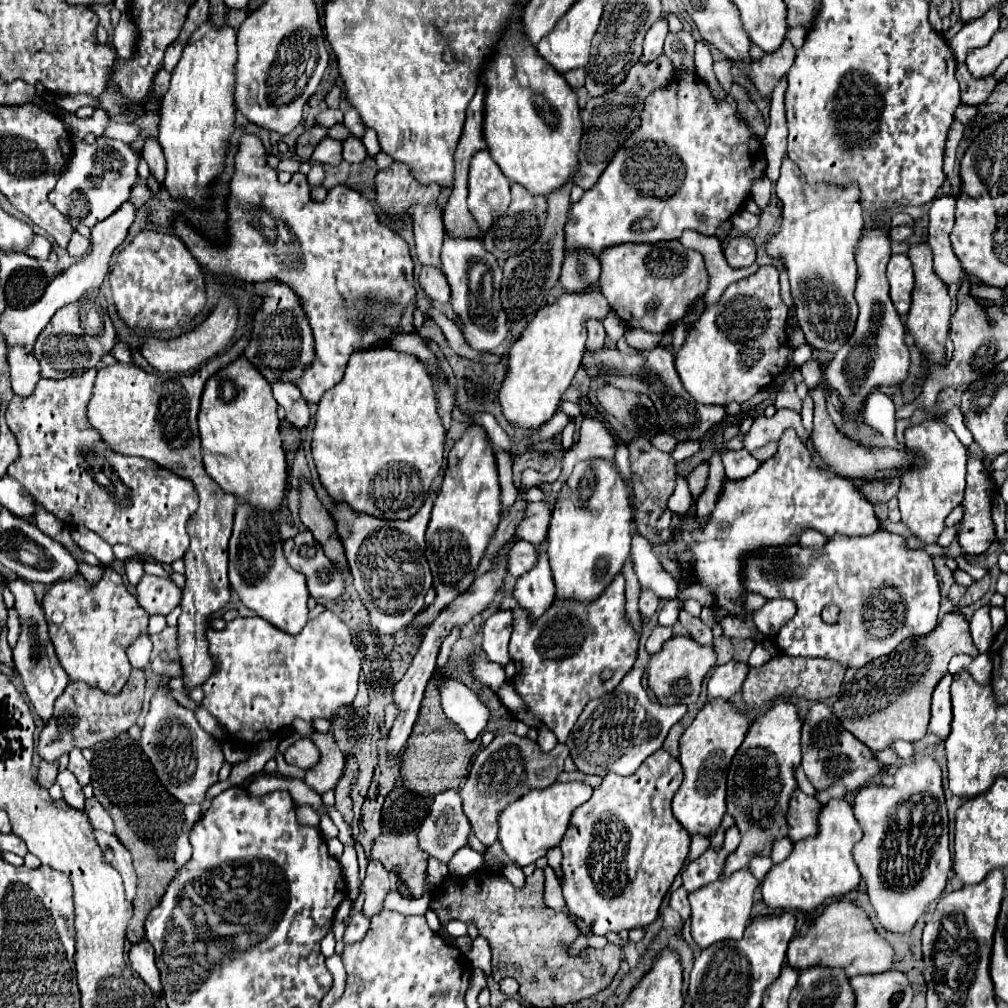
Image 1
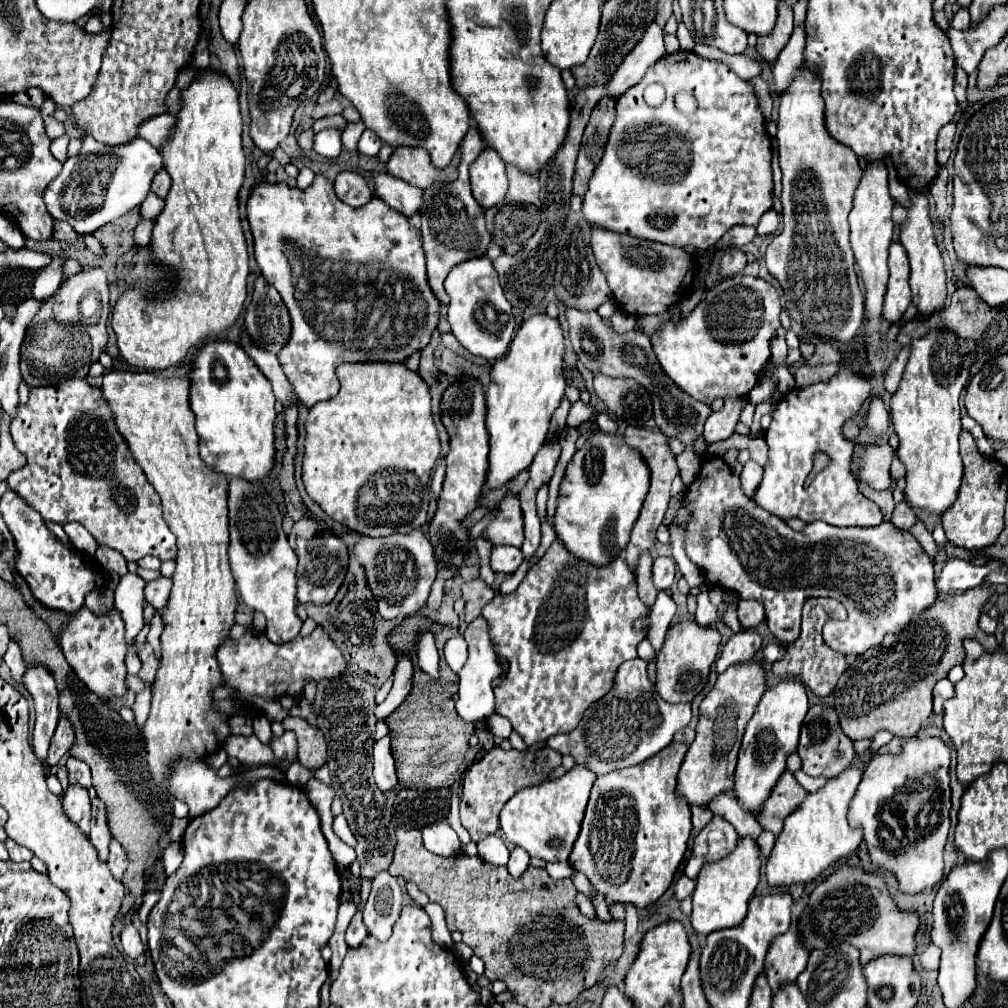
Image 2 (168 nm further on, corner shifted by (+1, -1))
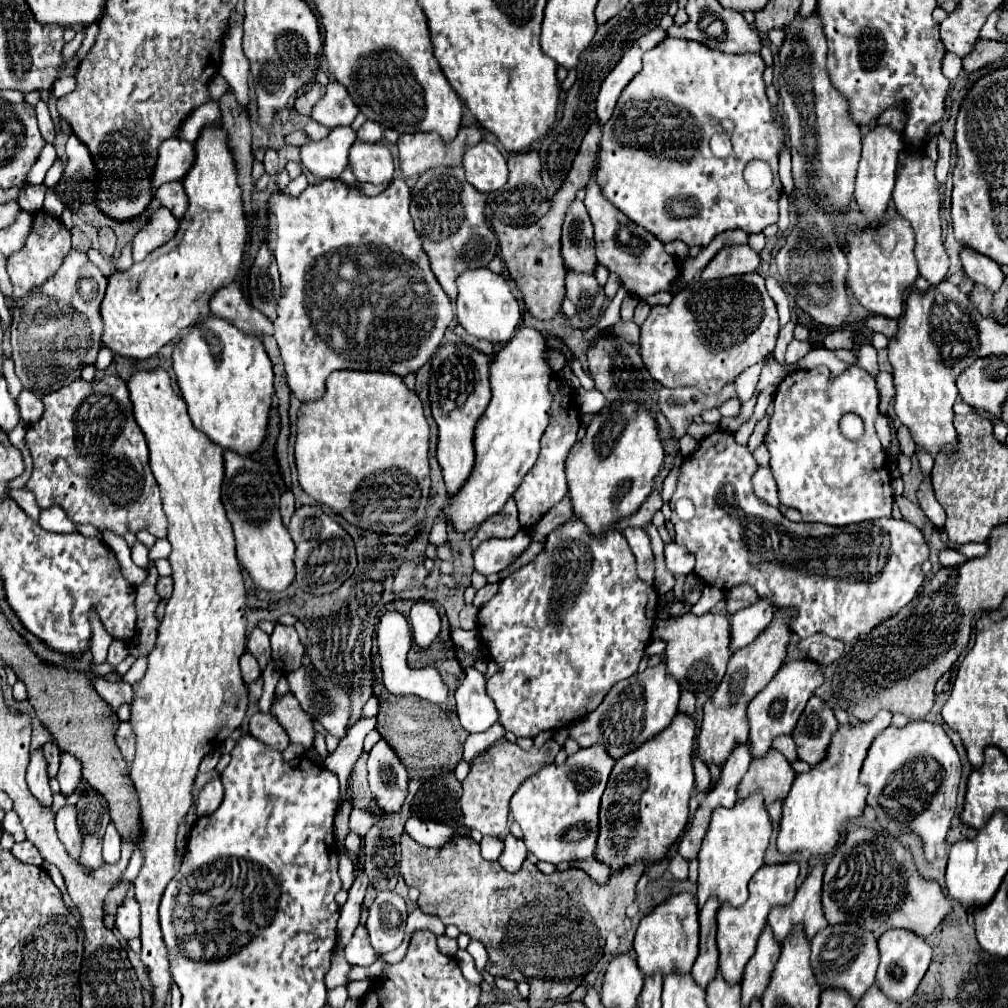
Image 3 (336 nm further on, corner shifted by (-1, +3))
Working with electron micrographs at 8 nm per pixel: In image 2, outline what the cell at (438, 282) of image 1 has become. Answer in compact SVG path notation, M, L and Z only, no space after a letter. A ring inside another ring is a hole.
M472 127L462 141L462 161L458 165L460 169L458 179L454 183L436 183L424 189L424 203L420 207L420 221L422 221L420 231L422 231L424 251L426 251L428 283L442 305L448 305L450 301L444 291L444 279L452 271L452 267L462 261L486 255L486 249L490 243L490 233L484 225L484 209L472 197L470 181L468 181L468 165L478 157L482 149L484 145L482 145L480 133L476 127Z

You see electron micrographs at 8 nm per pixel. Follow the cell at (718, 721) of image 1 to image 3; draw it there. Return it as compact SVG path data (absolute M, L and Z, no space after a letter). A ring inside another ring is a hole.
M776 613L766 631L752 641L748 647L734 651L726 669L724 679L720 681L714 695L704 705L704 719L696 737L696 757L704 761L706 767L718 765L722 767L728 755L740 745L748 741L748 725L746 725L746 707L754 699L754 695L770 683L770 679L778 673L780 665L786 657L786 645L790 639L790 627L784 613Z

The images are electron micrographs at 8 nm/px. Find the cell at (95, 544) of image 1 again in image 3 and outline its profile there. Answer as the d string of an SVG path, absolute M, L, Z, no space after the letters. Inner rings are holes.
M50 507L44 509L40 519L38 519L40 527L46 531L54 531L54 533L76 533L76 523L72 523L68 519L68 515L64 515L64 511L60 507Z

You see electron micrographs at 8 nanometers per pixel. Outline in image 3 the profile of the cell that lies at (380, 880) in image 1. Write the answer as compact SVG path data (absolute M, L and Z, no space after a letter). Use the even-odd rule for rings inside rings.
M384 889L376 895L366 921L370 943L376 953L394 951L402 943L406 917L406 901L398 893Z

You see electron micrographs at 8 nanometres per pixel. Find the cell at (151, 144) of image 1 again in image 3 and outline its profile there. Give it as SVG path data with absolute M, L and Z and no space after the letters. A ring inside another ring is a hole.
M164 183L164 185L156 191L156 199L158 199L164 207L168 207L176 219L180 219L180 217L184 215L186 205L188 205L188 199L186 199L186 193L184 193L182 183Z

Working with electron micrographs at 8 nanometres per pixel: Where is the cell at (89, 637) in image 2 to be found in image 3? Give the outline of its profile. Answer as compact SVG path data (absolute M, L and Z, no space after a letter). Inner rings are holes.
M86 671L94 689L102 695L102 699L116 711L122 703L132 703L134 689L130 683L110 683L104 677L92 677L92 671Z

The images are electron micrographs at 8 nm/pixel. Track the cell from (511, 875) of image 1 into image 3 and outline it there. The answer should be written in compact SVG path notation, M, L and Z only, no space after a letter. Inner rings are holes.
M508 835L504 839L504 851L498 857L498 863L506 871L514 873L514 871L520 871L524 859L526 859L526 845L524 845L524 841L522 839L516 839L514 835Z

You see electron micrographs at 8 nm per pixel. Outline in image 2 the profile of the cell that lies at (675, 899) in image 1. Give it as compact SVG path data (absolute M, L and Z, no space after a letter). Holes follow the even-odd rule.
M684 873L678 877L678 881L676 881L676 885L674 885L674 893L676 893L676 897L682 901L684 897L688 897L688 895L692 895L692 891L694 891L694 887L696 887L696 883L692 881L692 879L688 879Z

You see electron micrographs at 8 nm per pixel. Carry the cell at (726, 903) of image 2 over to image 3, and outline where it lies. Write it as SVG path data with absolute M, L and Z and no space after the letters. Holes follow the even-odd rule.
M750 795L748 799L738 799L736 807L724 809L718 807L712 813L712 821L708 833L702 841L702 849L698 853L700 875L698 875L698 909L714 897L720 905L730 903L732 907L740 907L748 899L748 883L756 875L756 871L764 865L764 853L770 843L772 823L768 811L762 805L760 795Z

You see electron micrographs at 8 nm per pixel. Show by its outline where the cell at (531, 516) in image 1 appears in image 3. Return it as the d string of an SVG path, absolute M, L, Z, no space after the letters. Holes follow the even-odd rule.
M508 499L508 503L504 505L504 511L500 511L500 515L492 515L492 519L486 519L478 527L474 539L470 541L470 547L476 549L482 541L492 539L492 537L508 539L508 537L514 537L518 531L520 531L520 523L518 523L516 501L514 499Z

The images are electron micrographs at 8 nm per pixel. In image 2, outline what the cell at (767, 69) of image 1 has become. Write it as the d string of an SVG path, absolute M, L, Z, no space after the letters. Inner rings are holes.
M778 1L778 19L774 29L768 35L758 35L758 55L764 61L774 63L774 59L778 57L778 53L782 51L782 47L788 43L790 33L792 33L792 5L786 1Z

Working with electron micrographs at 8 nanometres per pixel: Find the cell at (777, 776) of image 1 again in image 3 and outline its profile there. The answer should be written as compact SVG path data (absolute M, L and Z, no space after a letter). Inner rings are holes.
M808 659L790 661L780 667L774 679L748 705L748 725L750 725L748 745L754 757L764 757L772 749L776 737L792 735L808 699L814 695L814 689L820 685L822 685L822 667L814 661Z

